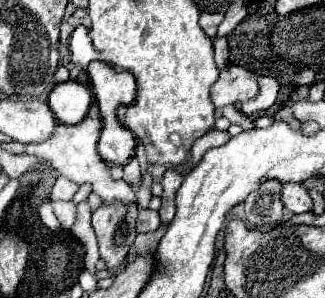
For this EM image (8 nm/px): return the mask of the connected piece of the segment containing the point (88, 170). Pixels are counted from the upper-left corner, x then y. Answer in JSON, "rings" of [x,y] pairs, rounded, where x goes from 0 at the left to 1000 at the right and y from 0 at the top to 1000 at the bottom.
{"rings":[[[289,366],[289,386],[265,386],[252,419],[178,413],[172,440],[178,440],[178,453],[166,466],[154,466],[154,473],[135,473],[135,480],[117,480],[117,487],[80,487],[80,513],[111,520],[123,534],[148,534],[160,547],[160,560],[172,560],[172,574],[185,587],[197,587],[203,601],[215,601],[215,607],[228,607],[240,621],[277,614],[283,641],[314,668],[314,681],[338,688],[338,681],[375,674],[388,688],[406,688],[406,681],[425,688],[425,668],[418,668],[406,628],[388,621],[382,607],[345,601],[345,587],[332,581],[326,547],[308,534],[308,520],[295,507],[295,480],[302,480],[302,453],[308,453],[308,393],[295,386],[295,366]]]}

